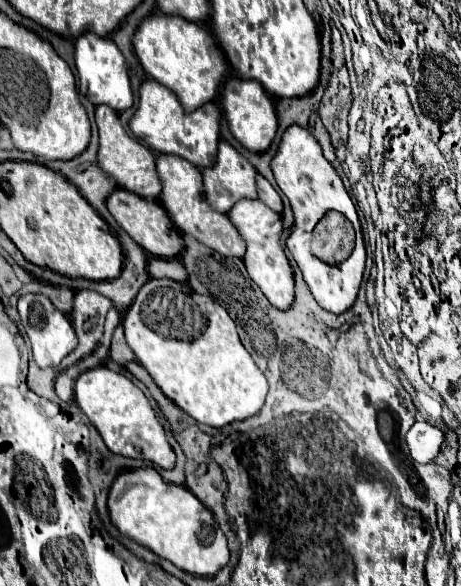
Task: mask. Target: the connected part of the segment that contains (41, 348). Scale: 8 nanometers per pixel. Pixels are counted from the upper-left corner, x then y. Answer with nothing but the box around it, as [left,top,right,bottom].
[19,295,77,369]

